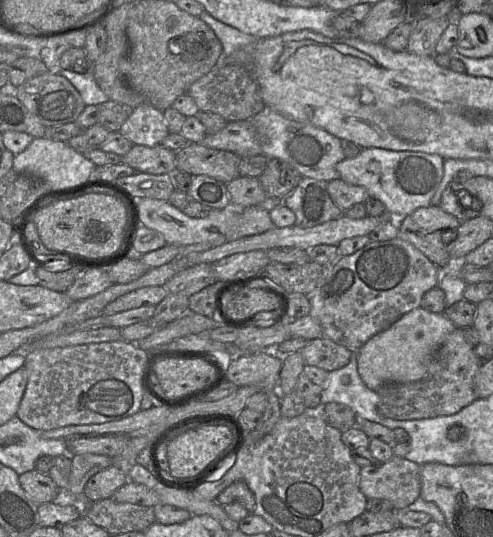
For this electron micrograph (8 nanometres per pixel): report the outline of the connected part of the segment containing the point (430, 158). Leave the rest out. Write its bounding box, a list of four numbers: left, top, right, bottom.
[336,148,444,218]

